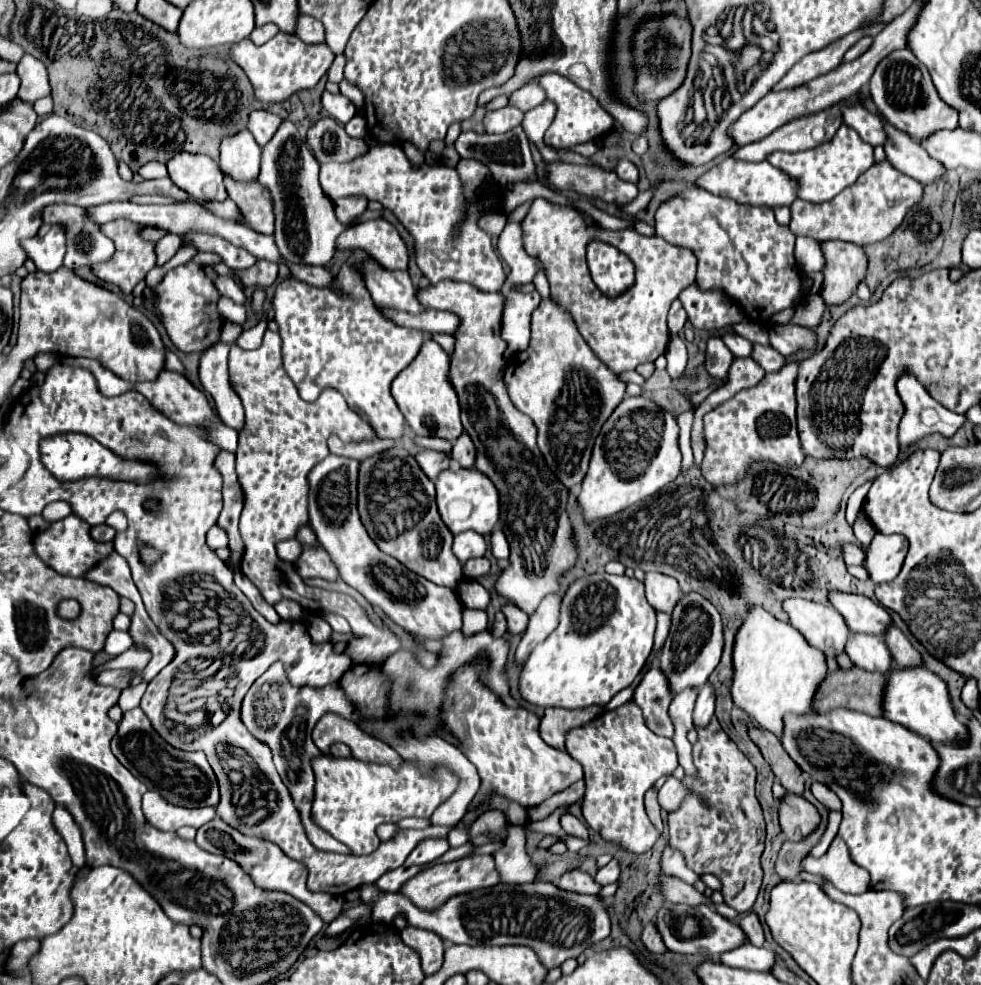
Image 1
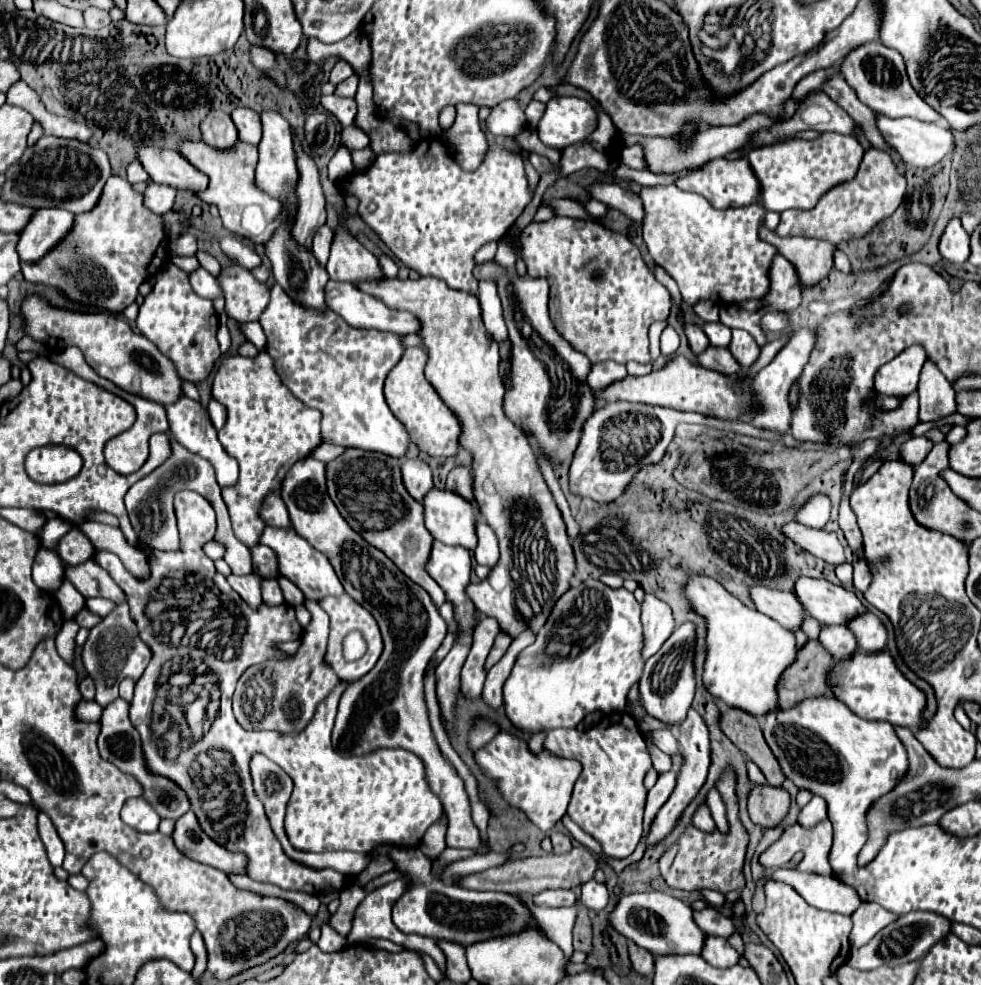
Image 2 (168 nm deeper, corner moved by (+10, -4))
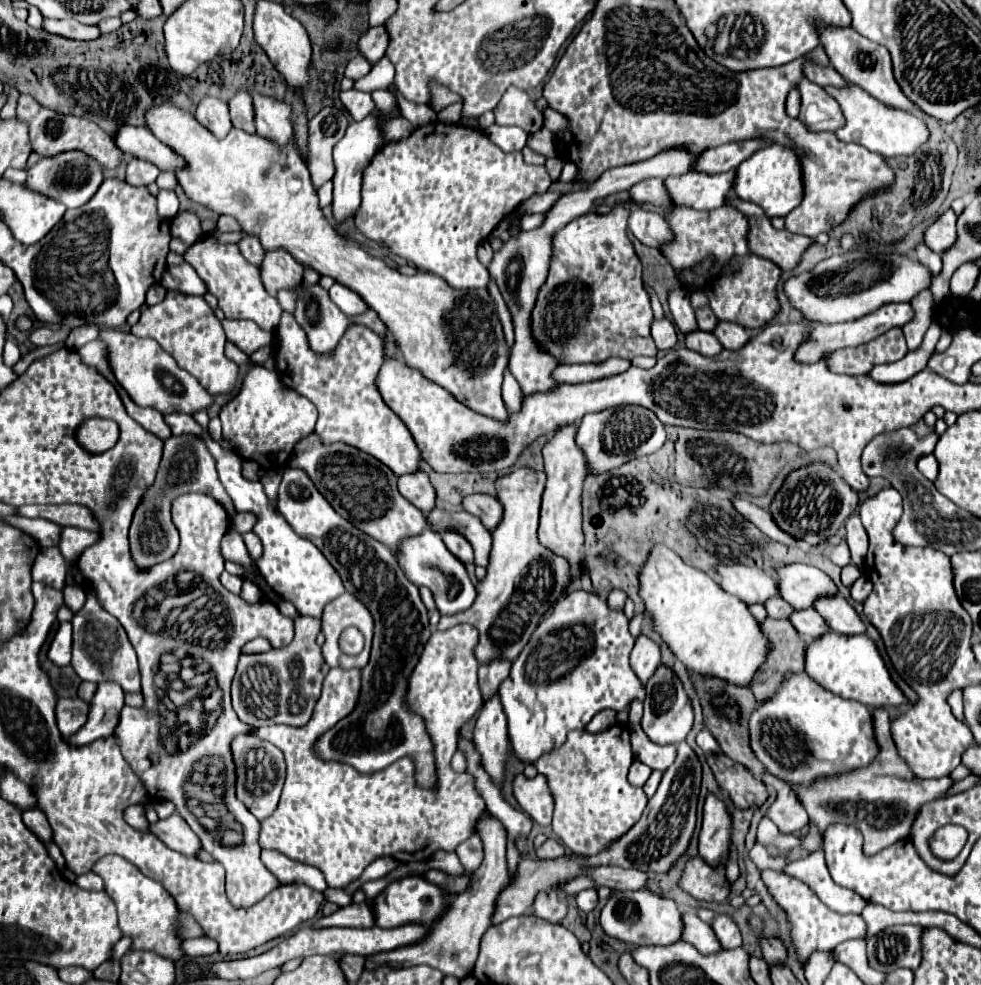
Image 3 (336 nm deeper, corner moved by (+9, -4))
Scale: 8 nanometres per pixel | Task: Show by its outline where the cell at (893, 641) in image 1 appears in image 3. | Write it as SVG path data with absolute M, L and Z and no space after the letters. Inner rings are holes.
M826 595L814 601L814 609L830 629L842 635L864 633L864 621L842 595Z

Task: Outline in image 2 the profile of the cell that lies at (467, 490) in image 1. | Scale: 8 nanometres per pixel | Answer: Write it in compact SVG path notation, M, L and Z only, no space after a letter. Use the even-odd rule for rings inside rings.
M429 489L423 497L425 509L425 525L437 541L447 545L463 545L473 551L477 545L477 503L467 501L455 491L449 489Z

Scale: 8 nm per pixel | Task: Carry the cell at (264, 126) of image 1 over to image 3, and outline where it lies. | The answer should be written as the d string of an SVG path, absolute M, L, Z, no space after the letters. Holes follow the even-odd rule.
M238 91L230 101L230 117L232 117L232 125L236 129L242 129L246 133L256 133L254 127L254 113L252 113L252 101L250 95L246 91Z

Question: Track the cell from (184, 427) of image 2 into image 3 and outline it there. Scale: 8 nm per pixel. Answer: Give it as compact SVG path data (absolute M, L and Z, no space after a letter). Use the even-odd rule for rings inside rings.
M172 413L172 415L166 415L164 421L172 429L172 435L200 433L200 437L206 437L206 445L208 445L210 453L214 453L214 457L216 457L220 481L222 481L224 489L228 491L228 495L232 497L232 503L234 503L236 511L250 511L250 513L256 515L254 533L260 537L262 547L264 547L262 557L256 559L258 571L262 573L262 577L266 579L266 583L272 587L272 591L276 595L280 595L284 601L290 601L300 615L308 615L308 617L320 619L324 607L346 591L344 585L342 585L340 575L336 573L336 569L328 563L328 559L318 551L316 545L312 545L310 541L306 541L300 535L296 535L290 529L290 525L286 523L286 519L268 501L268 497L266 497L260 481L248 481L248 479L242 477L240 457L234 455L232 451L222 449L216 441L212 441L208 437L208 433L194 421L194 417L186 417L182 413Z

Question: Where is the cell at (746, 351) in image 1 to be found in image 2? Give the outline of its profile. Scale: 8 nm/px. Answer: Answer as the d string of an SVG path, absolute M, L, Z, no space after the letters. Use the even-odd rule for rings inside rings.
M707 323L703 327L703 331L709 337L713 347L729 347L729 343L731 343L731 329L725 327L723 323Z

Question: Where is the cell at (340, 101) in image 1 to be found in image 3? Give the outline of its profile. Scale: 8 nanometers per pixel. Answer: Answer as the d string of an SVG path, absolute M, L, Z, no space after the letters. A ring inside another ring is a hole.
M358 89L342 91L340 99L346 105L346 109L350 111L350 115L354 117L354 121L362 121L364 117L368 117L376 109L376 105L372 101L372 95L364 93L364 91L358 91Z

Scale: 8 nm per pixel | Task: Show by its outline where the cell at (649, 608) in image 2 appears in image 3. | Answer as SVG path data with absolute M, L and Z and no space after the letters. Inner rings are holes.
M640 635L636 639L634 649L632 649L630 665L632 665L634 673L638 675L638 679L642 681L642 685L646 687L648 679L654 675L654 671L660 665L660 647L658 647L658 643L654 643L652 639Z

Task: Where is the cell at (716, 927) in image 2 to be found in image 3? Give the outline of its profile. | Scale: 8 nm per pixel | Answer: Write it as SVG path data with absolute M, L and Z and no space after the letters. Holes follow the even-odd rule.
M762 939L762 953L768 965L784 965L786 963L786 945L778 939Z

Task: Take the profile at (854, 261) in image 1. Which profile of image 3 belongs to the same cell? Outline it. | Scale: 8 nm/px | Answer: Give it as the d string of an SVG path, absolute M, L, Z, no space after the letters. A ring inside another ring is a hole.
M730 193L730 197L726 197L726 205L738 209L748 219L750 253L770 259L782 271L794 269L796 263L800 261L804 249L812 243L810 237L796 235L786 229L782 229L782 231L774 229L770 219L764 215L764 211L758 205L742 201L734 193Z

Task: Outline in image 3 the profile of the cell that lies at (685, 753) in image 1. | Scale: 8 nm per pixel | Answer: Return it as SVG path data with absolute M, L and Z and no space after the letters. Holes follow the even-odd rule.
M732 849L732 853L730 853L730 861L726 861L726 879L728 879L728 883L730 883L730 887L734 885L734 881L738 879L738 863L736 863L736 849Z

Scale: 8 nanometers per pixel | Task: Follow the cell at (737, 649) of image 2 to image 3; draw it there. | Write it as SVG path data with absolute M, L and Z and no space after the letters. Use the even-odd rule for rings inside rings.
M656 543L638 573L638 595L644 601L644 617L652 619L654 631L696 675L712 675L734 685L750 685L758 665L766 659L768 641L750 615L748 605L720 589L712 577L688 567L672 549Z

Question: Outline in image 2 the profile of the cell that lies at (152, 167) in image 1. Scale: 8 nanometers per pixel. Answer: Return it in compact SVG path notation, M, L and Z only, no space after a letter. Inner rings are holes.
M133 161L129 165L129 169L127 169L127 181L129 183L137 183L137 181L147 181L147 179L149 179L149 175L145 173L143 165L139 161Z

